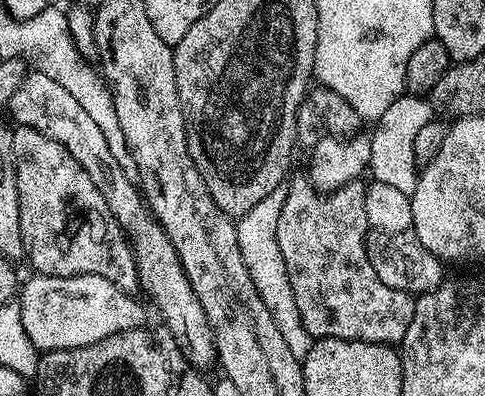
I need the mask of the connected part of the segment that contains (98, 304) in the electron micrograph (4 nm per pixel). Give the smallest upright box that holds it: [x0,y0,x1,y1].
[18,275,145,351]

